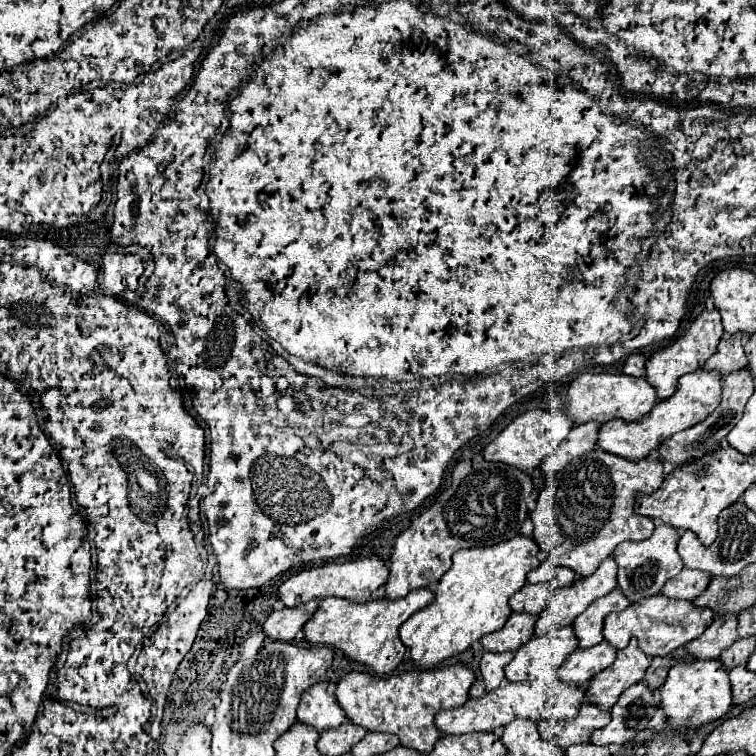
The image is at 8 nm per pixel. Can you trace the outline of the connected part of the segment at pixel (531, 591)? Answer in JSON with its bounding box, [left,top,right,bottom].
[509,582,553,614]

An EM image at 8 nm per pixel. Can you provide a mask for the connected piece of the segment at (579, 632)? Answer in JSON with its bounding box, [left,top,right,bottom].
[573,590,629,648]

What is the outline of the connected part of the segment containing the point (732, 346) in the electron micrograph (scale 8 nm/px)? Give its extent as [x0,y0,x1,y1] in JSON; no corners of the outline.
[703,334,747,378]

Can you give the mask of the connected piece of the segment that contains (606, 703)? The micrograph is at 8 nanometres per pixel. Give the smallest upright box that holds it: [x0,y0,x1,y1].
[585,638,649,712]

